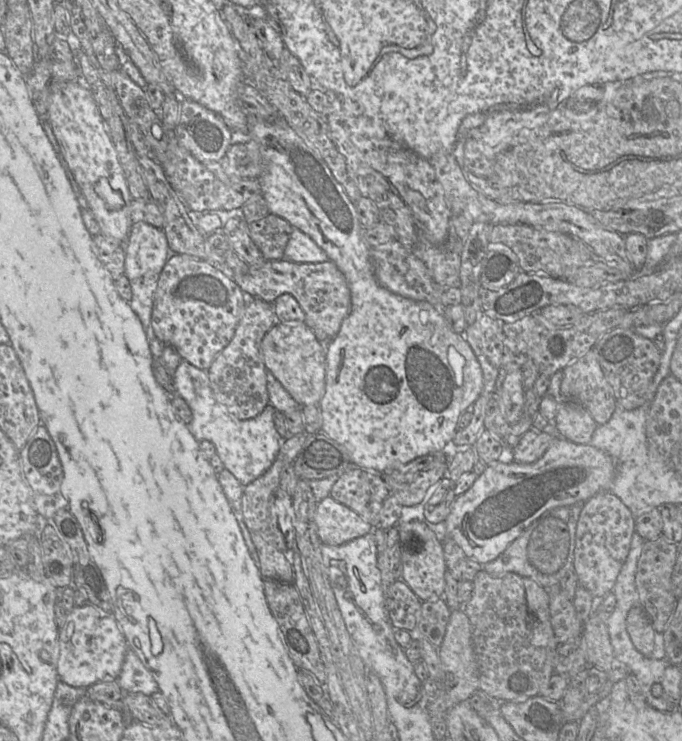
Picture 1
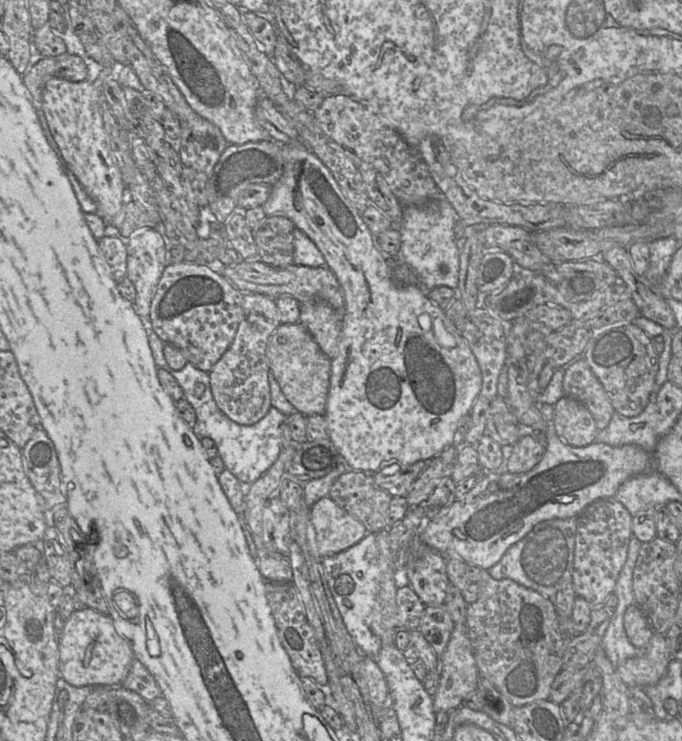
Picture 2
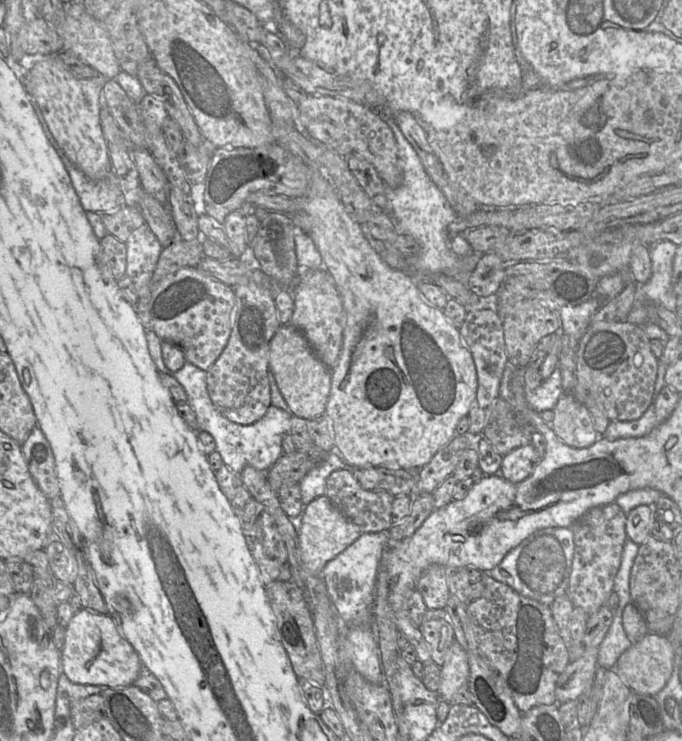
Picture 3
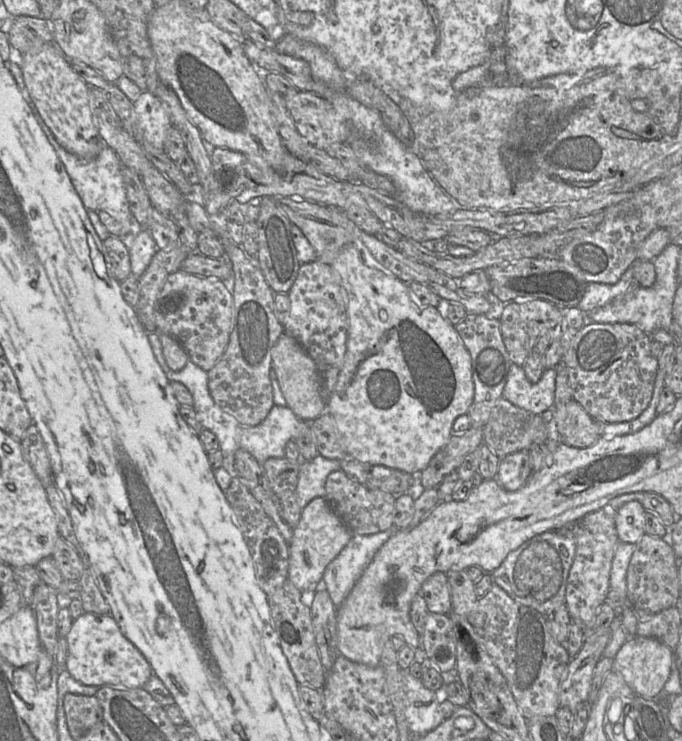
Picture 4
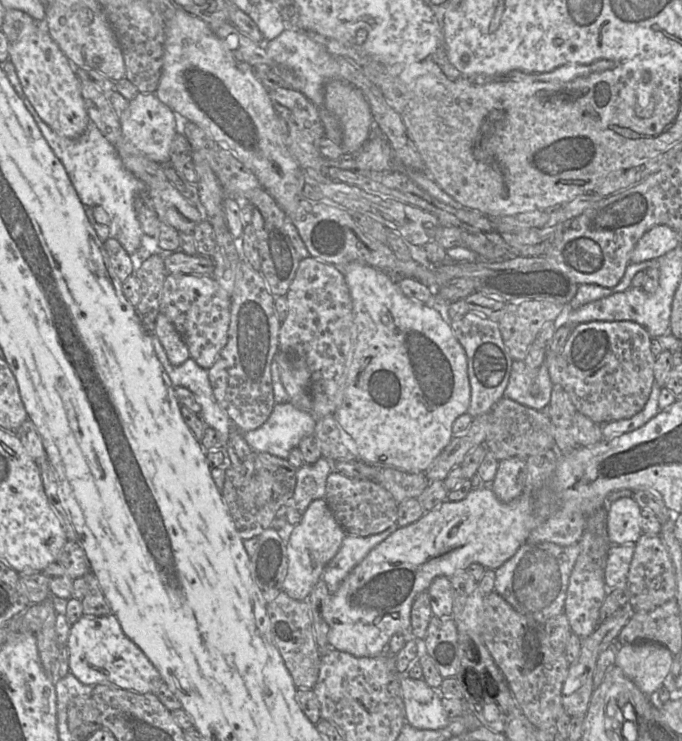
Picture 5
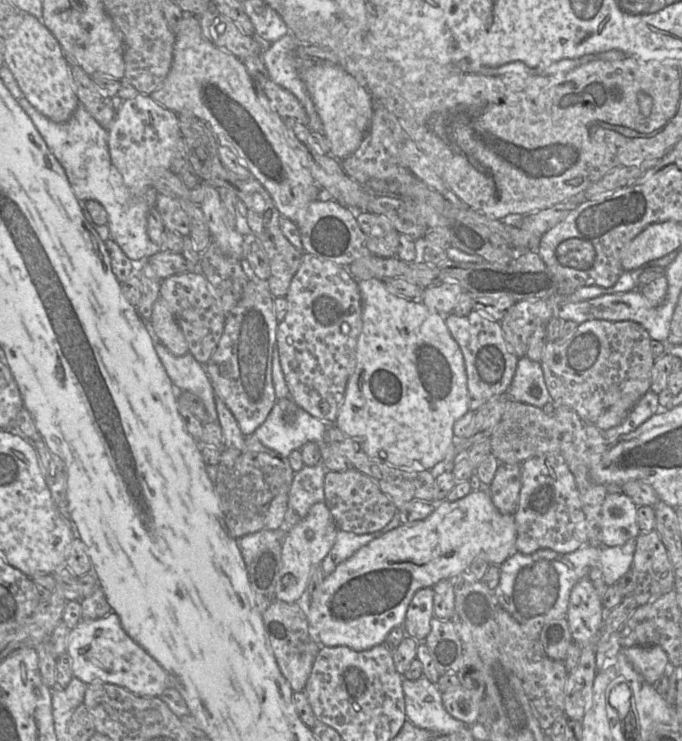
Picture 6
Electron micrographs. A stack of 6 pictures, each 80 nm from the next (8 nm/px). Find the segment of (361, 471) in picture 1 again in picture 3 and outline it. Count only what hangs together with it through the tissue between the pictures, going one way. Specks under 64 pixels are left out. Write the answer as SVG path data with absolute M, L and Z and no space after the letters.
M349 467L333 471L328 476L325 496L330 499L348 521L357 525L362 533L389 530L392 526L391 512L395 497L386 491L364 489Z

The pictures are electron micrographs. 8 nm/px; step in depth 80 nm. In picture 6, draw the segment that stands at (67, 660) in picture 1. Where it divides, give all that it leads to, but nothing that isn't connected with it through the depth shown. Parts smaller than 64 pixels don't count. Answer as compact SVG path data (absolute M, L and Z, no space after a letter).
M112 611L100 619L81 619L68 634L66 652L71 658L73 675L86 684L91 684L96 681L111 683L142 697L159 697L169 686L169 676L167 672L124 631L118 615Z

